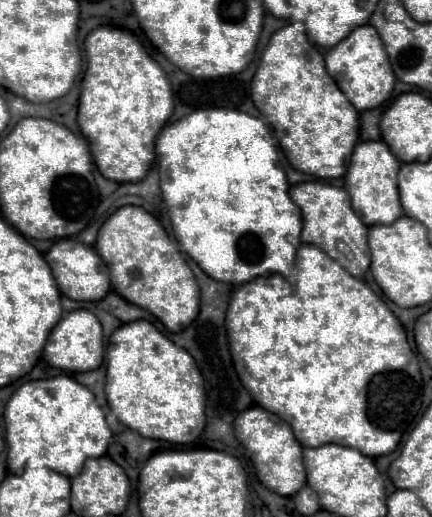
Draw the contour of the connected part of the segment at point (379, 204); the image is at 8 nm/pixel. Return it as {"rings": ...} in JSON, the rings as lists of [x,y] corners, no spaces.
{"rings":[[[378,140],[378,142],[360,142],[354,148],[354,156],[350,160],[350,168],[344,178],[344,188],[348,190],[352,198],[352,208],[358,212],[360,220],[366,226],[374,224],[392,224],[402,216],[402,206],[398,200],[398,176],[400,162],[398,158],[390,152],[388,144]]]}

